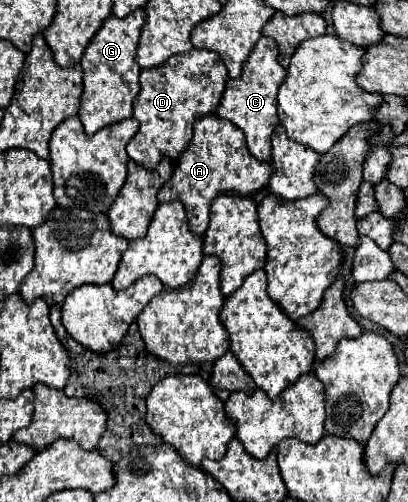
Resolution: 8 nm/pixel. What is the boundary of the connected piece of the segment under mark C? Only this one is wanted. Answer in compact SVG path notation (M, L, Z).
M261 37L259 43L253 47L247 63L243 63L243 73L239 79L229 79L225 93L221 97L221 103L215 111L217 117L223 117L231 123L235 123L247 139L249 153L259 159L259 161L269 161L271 159L271 135L275 127L279 125L277 119L277 89L285 79L285 69L277 61L277 45Z

